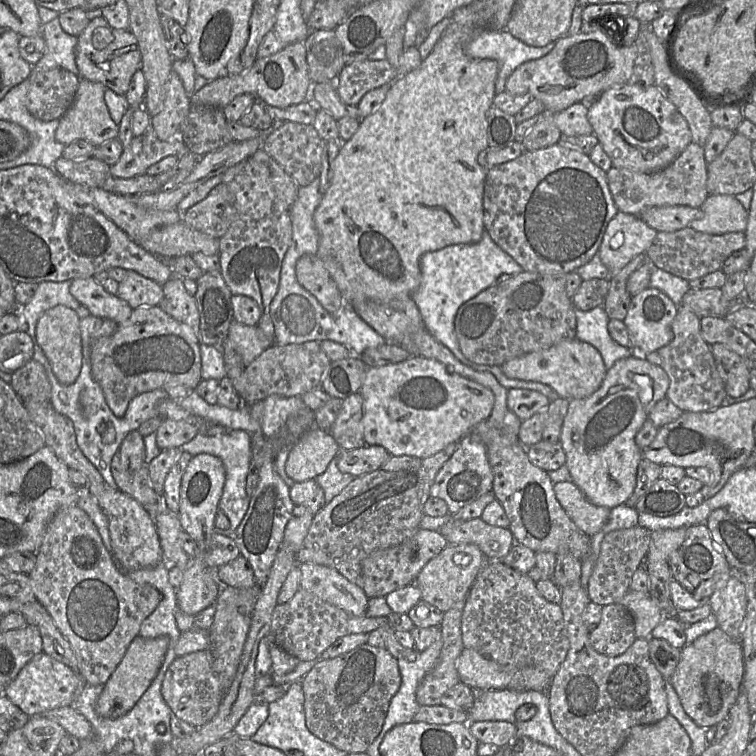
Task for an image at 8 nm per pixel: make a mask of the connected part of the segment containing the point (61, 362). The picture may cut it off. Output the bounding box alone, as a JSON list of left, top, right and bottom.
[36,305,82,385]

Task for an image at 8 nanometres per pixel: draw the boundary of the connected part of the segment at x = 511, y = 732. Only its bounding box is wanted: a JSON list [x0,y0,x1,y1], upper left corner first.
[468,721,518,748]

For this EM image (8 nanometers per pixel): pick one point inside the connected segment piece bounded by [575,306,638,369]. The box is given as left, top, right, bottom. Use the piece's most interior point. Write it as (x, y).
(592, 326)

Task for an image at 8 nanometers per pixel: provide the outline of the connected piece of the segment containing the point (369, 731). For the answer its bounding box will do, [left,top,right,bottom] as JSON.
[301,644,401,753]

